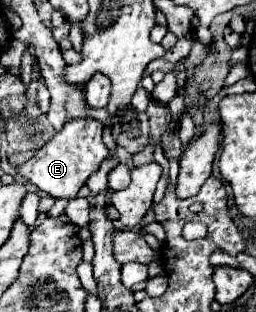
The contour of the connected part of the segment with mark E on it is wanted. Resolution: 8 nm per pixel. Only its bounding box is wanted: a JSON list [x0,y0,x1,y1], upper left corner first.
[19,118,109,198]

